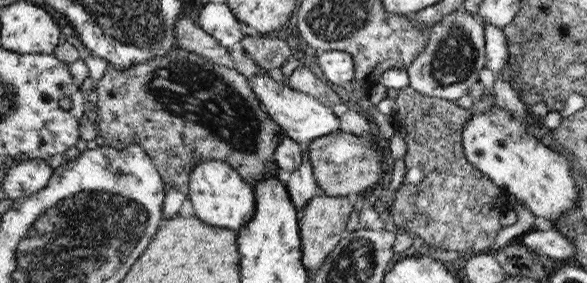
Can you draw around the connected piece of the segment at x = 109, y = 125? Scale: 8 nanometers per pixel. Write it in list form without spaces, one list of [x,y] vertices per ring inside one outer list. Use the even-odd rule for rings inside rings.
[[[173,47],[166,55],[139,61],[126,69],[118,69],[111,63],[98,86],[98,94],[96,126],[106,145],[119,149],[139,145],[151,156],[151,161],[163,176],[163,182],[168,186],[174,184],[186,196],[190,173],[195,165],[203,161],[219,160],[229,164],[252,186],[263,181],[267,175],[283,174],[275,164],[274,155],[286,133],[262,108],[247,77],[234,68],[218,65],[187,49]]]

